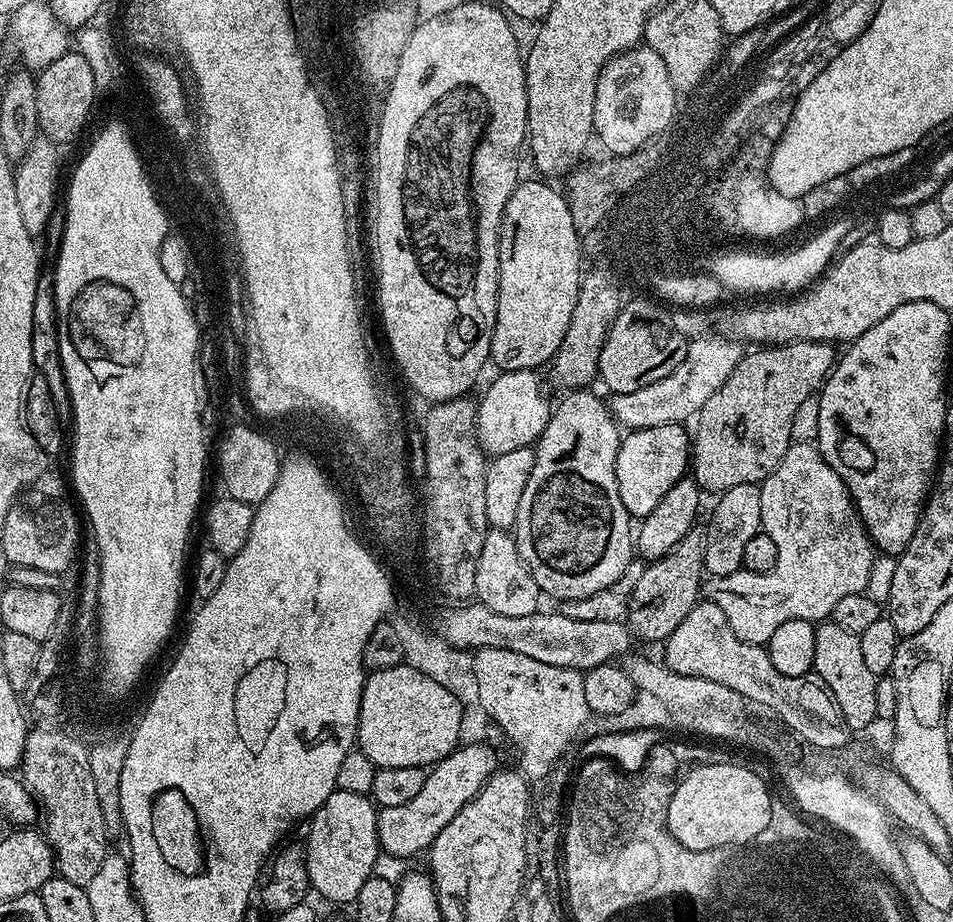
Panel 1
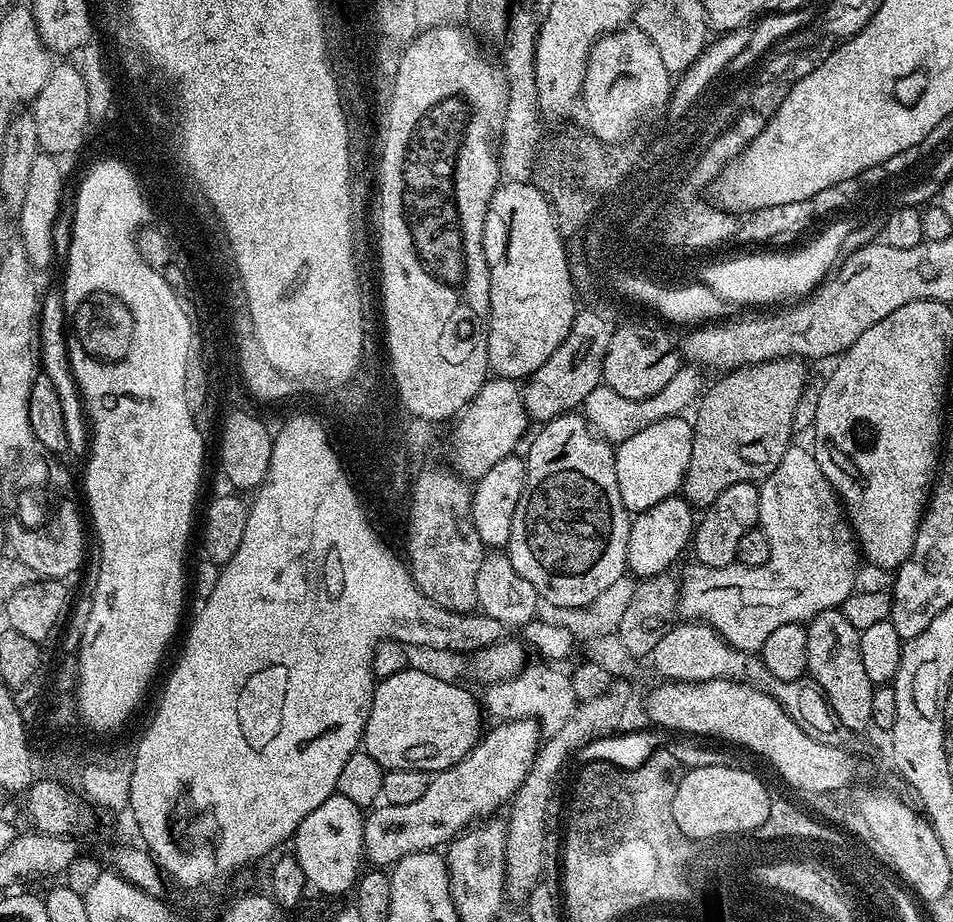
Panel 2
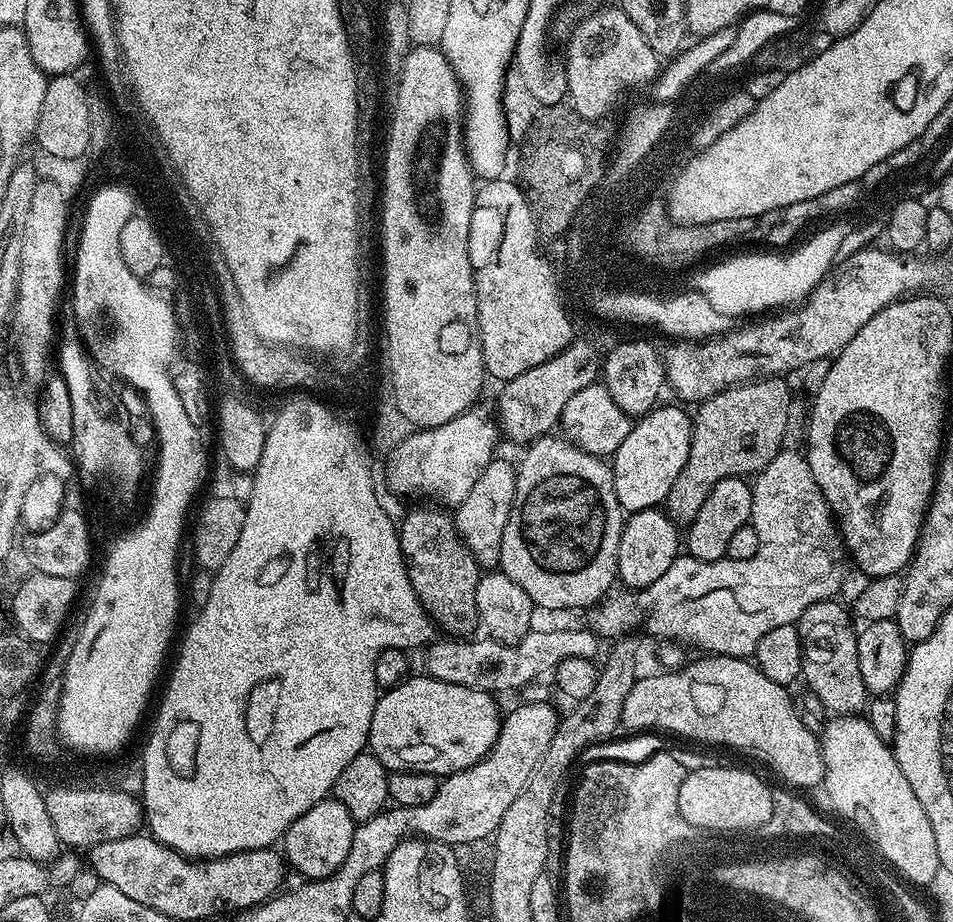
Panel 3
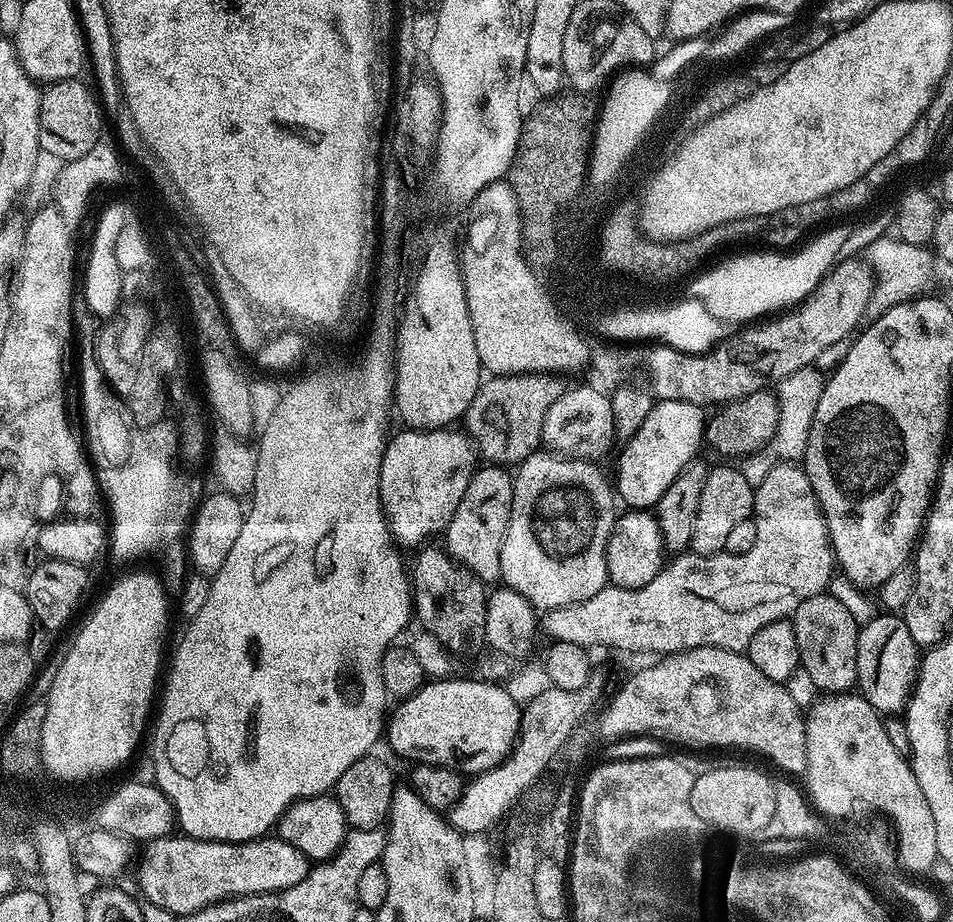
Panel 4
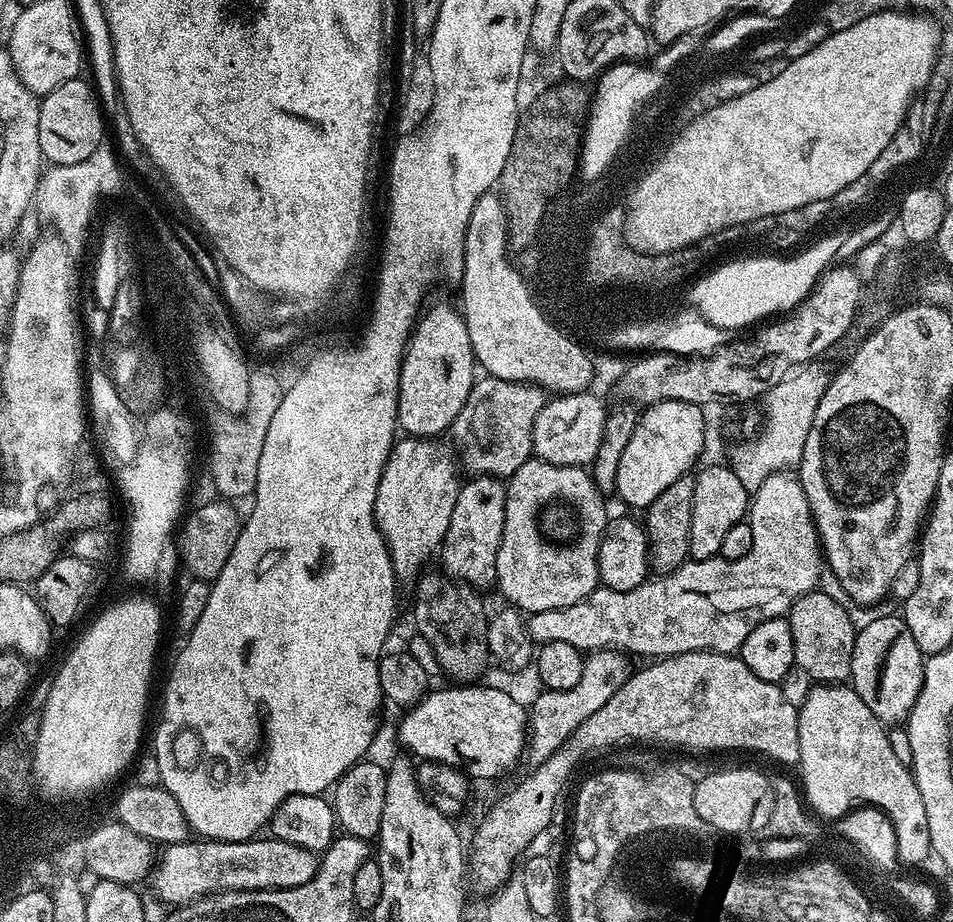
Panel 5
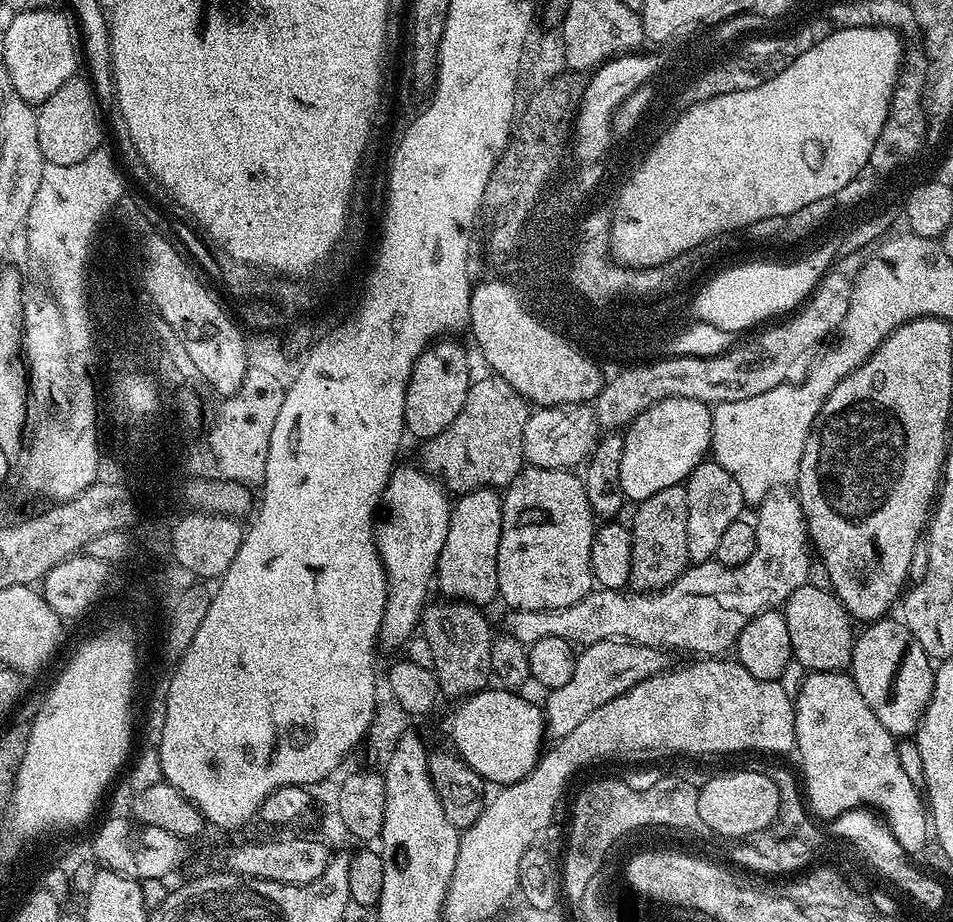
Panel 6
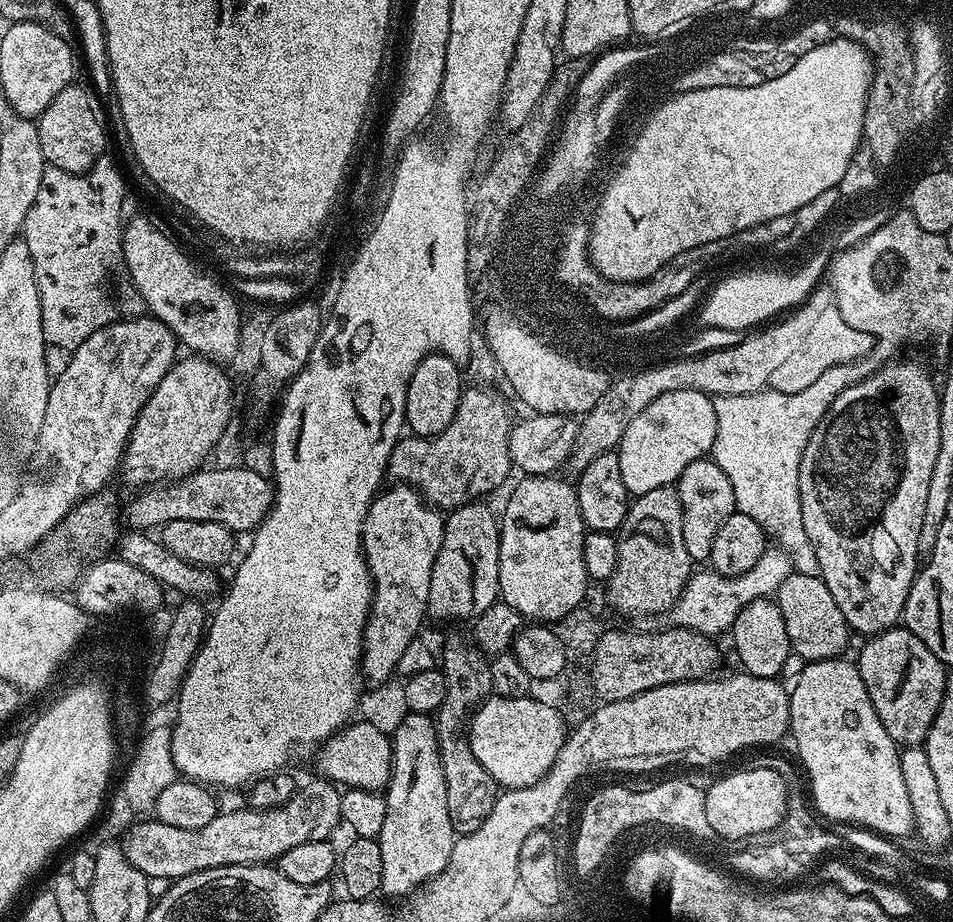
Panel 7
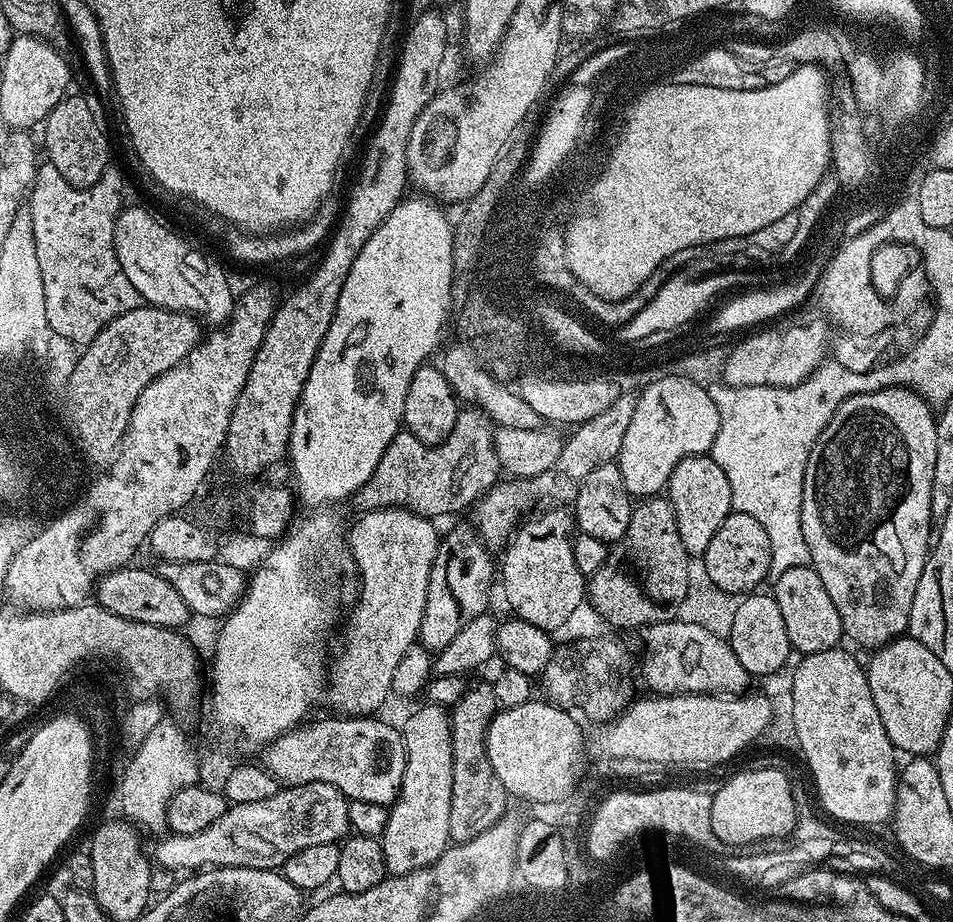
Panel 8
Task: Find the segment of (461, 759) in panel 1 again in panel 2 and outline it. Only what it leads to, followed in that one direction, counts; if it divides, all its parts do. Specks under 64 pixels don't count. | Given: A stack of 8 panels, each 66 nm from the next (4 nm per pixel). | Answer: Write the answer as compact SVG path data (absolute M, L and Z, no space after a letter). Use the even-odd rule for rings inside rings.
M533 719L505 720L496 725L481 735L462 762L435 773L422 798L406 802L406 806L381 803L365 815L364 854L367 863L372 863L369 865L391 866L415 852L439 849L481 818L491 817L499 804L511 801L541 748L542 729Z

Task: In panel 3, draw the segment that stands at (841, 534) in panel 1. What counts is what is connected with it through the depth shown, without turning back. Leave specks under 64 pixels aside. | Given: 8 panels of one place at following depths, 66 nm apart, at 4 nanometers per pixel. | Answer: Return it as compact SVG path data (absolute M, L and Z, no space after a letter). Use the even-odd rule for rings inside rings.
M781 450L779 454L767 464L760 473L755 477L752 484L753 497L759 498L752 505L752 518L750 523L758 530L758 554L754 554L754 558L746 558L745 560L722 559L714 562L702 562L698 558L681 554L677 556L675 562L670 566L670 570L666 570L666 574L662 574L662 578L658 578L658 582L650 582L650 586L633 591L628 596L616 596L605 599L603 602L595 605L591 609L592 621L590 627L597 636L601 638L617 638L627 637L629 634L635 633L635 628L644 620L644 628L652 636L657 636L657 641L675 641L697 644L698 647L704 648L705 653L715 654L718 656L738 656L741 658L755 657L758 642L762 642L765 634L770 634L770 630L775 630L778 626L786 626L787 624L796 624L810 606L814 606L814 602L822 602L823 600L833 599L837 595L836 591L844 584L844 556L846 560L846 549L844 546L844 538L840 534L837 521L834 519L834 513L828 507L828 503L824 500L822 490L818 486L818 482L814 482L814 474L810 470L807 459L803 455L800 456L796 452L788 452L789 450Z

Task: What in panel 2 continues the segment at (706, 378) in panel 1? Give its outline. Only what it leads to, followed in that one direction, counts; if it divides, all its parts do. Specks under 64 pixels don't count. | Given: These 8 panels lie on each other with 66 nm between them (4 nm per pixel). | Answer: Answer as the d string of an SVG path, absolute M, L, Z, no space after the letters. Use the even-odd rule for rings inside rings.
M682 366L674 374L674 378L670 382L666 382L666 386L662 390L658 390L658 394L645 400L622 398L622 394L618 394L602 382L597 388L590 390L590 394L586 394L582 405L582 415L587 420L589 428L601 440L607 440L609 444L618 446L622 442L626 442L626 438L634 438L634 434L638 434L638 430L646 430L646 426L650 426L662 418L687 413L687 408L689 407L689 411L701 395L700 375L702 372L699 367Z

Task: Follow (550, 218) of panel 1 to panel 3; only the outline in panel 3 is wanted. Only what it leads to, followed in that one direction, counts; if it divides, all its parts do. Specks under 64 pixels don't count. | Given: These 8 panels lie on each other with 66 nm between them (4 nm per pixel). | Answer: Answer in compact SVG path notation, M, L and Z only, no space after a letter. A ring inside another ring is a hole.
M488 178L476 189L476 205L470 218L470 238L468 249L472 270L476 277L476 301L478 302L478 326L482 342L484 370L489 377L499 382L518 378L534 366L554 358L572 343L574 333L572 324L564 318L556 318L558 300L555 295L560 288L556 285L556 276L552 273L553 265L543 251L542 240L538 235L536 216L528 197L517 181L504 181Z

